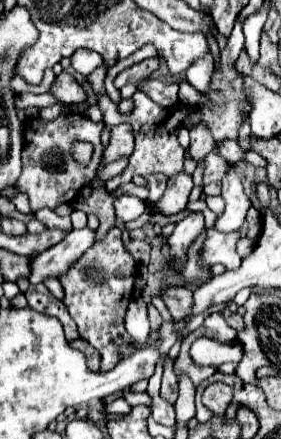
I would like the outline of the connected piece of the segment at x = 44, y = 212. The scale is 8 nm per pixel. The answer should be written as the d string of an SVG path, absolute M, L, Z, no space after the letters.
M41 209L41 211L35 213L35 217L49 229L69 229L71 227L71 219L69 217L59 217L51 209Z

